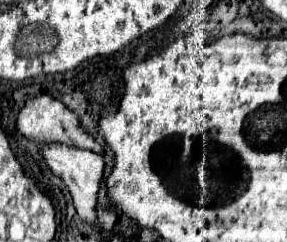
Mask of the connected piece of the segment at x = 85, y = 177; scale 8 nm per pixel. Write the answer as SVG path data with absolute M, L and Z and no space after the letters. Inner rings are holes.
M47 144L47 146L43 146L41 154L45 156L45 162L53 170L53 174L61 176L61 180L69 188L73 202L75 202L77 216L85 224L95 224L97 222L97 192L99 192L99 186L103 180L103 170L105 170L103 156L89 152L89 150L75 148L75 146L65 146L65 144Z

